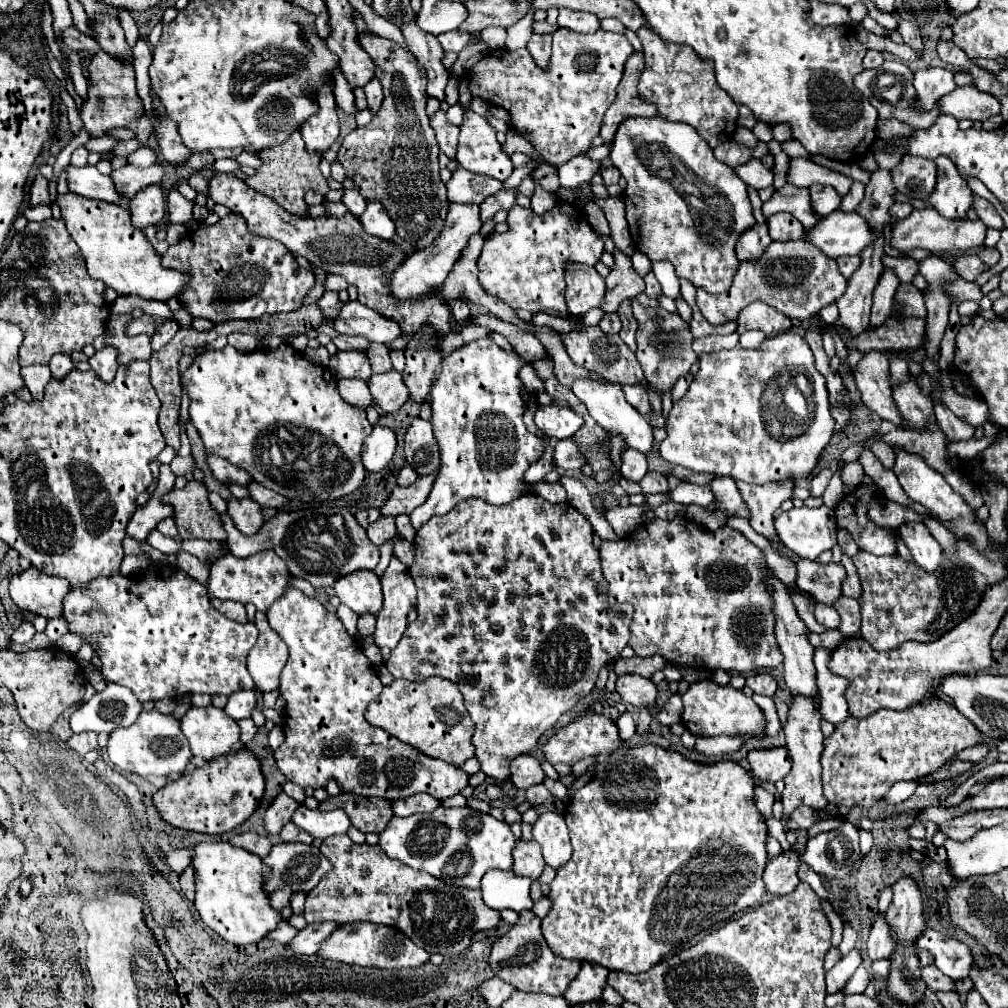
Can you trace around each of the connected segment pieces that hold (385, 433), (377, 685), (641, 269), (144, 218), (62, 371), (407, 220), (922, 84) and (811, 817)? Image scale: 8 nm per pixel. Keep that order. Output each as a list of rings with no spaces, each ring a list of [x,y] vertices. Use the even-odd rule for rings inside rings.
[[[376,426],[362,446],[362,464],[368,472],[380,472],[394,456],[396,434],[390,428]]]
[[[290,588],[286,594],[282,594],[282,598],[278,598],[278,602],[268,608],[266,614],[272,630],[280,634],[280,638],[288,644],[290,650],[278,688],[280,696],[286,700],[286,740],[280,750],[276,750],[276,764],[290,782],[302,788],[310,786],[316,790],[324,788],[330,780],[334,780],[342,792],[378,796],[386,800],[406,798],[418,792],[426,792],[438,800],[444,800],[468,786],[468,774],[460,768],[436,758],[426,758],[422,752],[410,748],[398,738],[392,738],[382,728],[368,724],[368,720],[364,718],[366,708],[382,692],[382,682],[372,662],[364,656],[362,644],[346,632],[344,624],[334,612],[328,612],[316,598],[310,598],[304,592]]]
[[[634,252],[634,256],[632,256],[632,266],[634,266],[634,270],[644,278],[650,270],[652,270],[652,264],[650,264],[650,260],[646,258],[646,254],[642,256],[642,252]]]
[[[154,184],[146,186],[146,190],[140,190],[130,200],[130,214],[132,214],[132,224],[138,230],[144,230],[150,224],[158,224],[166,214],[162,188]]]
[[[56,354],[56,356],[50,360],[48,366],[50,366],[50,370],[52,370],[52,378],[58,378],[58,380],[66,378],[66,374],[70,374],[70,370],[76,368],[76,364],[72,362],[72,358],[66,356],[66,354]]]
[[[360,34],[358,44],[376,64],[376,76],[384,90],[384,104],[366,128],[356,128],[344,136],[338,162],[366,200],[378,200],[386,206],[398,236],[412,248],[422,250],[442,232],[450,206],[446,200],[446,186],[440,180],[438,142],[426,116],[426,74],[410,52],[404,52],[388,38]]]
[[[924,68],[914,72],[914,88],[918,112],[932,110],[936,102],[956,88],[954,74],[948,68]]]
[[[796,808],[788,818],[788,830],[808,830],[812,824],[818,822],[814,808]]]

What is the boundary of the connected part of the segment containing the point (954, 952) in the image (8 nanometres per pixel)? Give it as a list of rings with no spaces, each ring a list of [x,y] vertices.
[[[926,928],[924,934],[916,940],[918,950],[930,950],[934,956],[934,964],[948,976],[958,980],[968,978],[970,968],[972,968],[972,954],[970,948],[954,938],[948,938],[936,930]]]

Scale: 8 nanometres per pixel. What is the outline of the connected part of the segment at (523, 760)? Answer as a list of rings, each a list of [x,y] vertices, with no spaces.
[[[520,754],[512,764],[512,782],[516,788],[522,788],[522,790],[528,790],[530,786],[536,786],[536,784],[542,784],[544,782],[544,770],[540,766],[540,762],[532,756],[532,754]]]

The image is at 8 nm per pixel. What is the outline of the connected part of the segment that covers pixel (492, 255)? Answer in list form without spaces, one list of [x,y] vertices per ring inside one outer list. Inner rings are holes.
[[[556,202],[556,206],[546,214],[534,214],[530,208],[514,204],[508,210],[508,230],[504,234],[492,234],[486,238],[478,270],[482,288],[506,302],[510,308],[524,308],[528,312],[538,312],[554,308],[566,310],[564,302],[564,272],[568,262],[580,262],[586,266],[596,266],[604,252],[602,238],[592,230],[586,216],[570,202]]]

